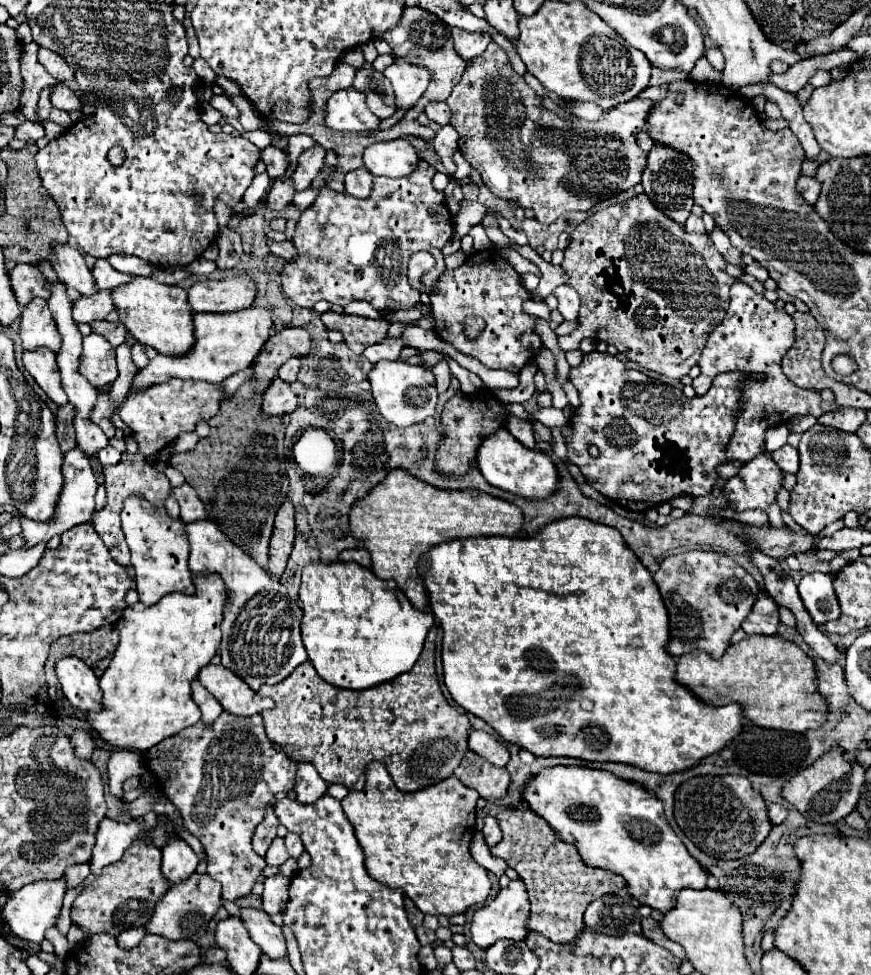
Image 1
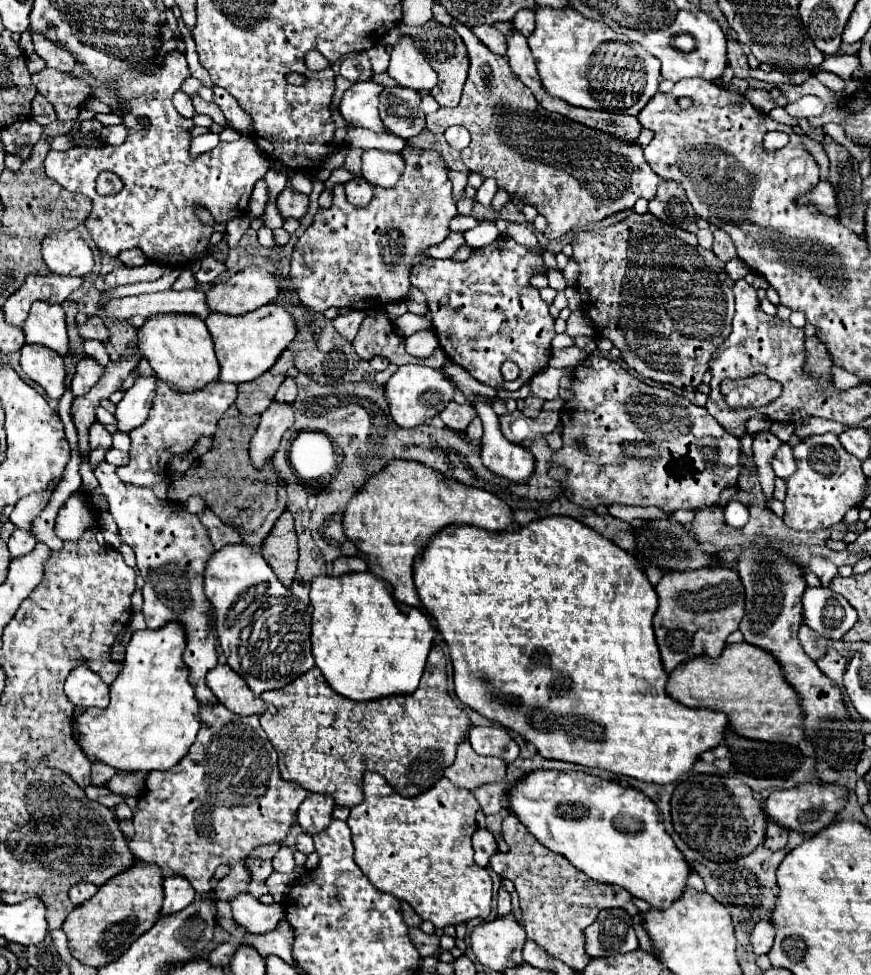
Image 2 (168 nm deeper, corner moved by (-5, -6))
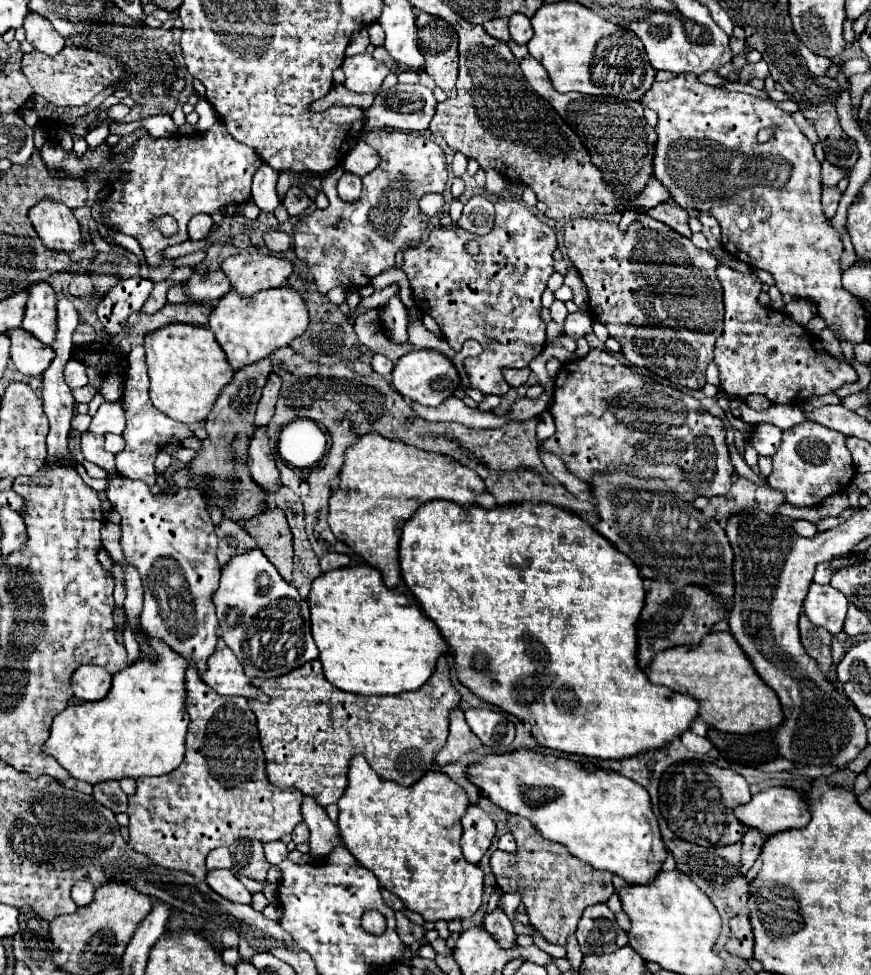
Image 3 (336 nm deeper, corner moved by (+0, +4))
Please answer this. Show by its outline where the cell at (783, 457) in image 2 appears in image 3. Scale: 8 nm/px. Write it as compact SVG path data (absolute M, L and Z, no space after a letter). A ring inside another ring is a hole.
M759 423L755 425L753 433L751 433L751 441L753 447L757 449L759 455L765 457L773 457L773 453L777 453L777 449L781 447L781 429L769 423Z

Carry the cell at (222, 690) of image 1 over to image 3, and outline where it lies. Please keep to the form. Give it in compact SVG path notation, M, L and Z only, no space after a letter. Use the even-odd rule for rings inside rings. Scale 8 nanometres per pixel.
M231 649L215 651L207 661L207 671L203 675L203 681L215 689L221 695L241 695L245 699L257 699L257 701L269 701L265 693L261 693L255 685L251 685L243 673L241 663Z

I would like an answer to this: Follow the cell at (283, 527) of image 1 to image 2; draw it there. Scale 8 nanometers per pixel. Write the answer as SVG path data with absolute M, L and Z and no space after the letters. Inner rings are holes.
M288 511L280 515L274 529L262 543L262 557L270 563L284 587L292 585L296 561L298 561L298 543L294 531L294 519Z

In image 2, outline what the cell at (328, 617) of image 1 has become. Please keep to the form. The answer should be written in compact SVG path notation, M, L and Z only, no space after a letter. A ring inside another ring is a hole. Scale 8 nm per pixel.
M346 573L342 577L318 577L310 589L312 601L312 653L316 667L324 673L328 685L346 699L372 701L388 695L408 695L418 689L426 669L426 659L436 637L430 619L416 607L400 605L388 591L384 579L366 573Z

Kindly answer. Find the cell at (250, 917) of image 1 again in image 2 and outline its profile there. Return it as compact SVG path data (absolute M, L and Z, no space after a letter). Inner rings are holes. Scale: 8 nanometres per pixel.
M240 893L234 899L230 899L230 907L234 921L246 927L250 933L258 933L258 935L272 931L278 925L282 911L280 903L264 905L250 893Z

